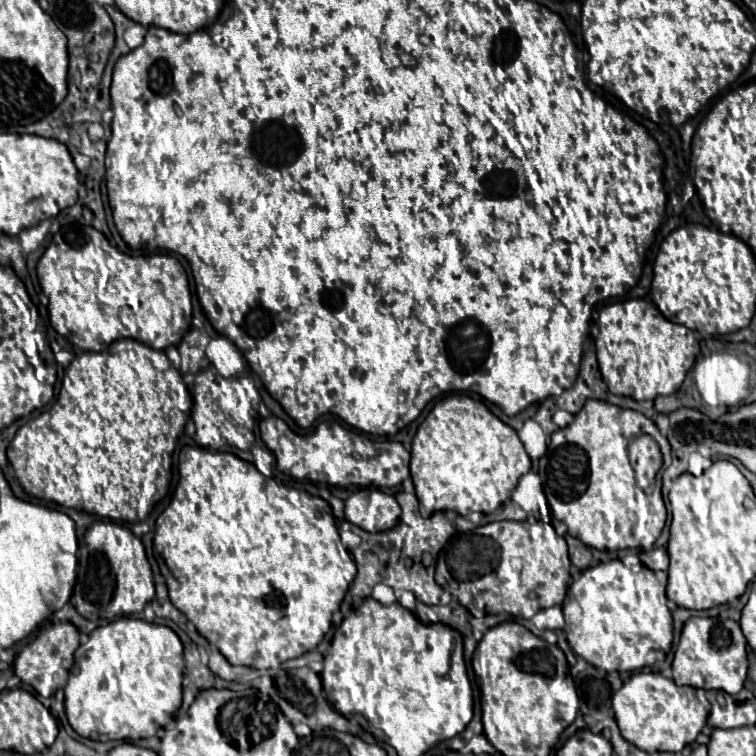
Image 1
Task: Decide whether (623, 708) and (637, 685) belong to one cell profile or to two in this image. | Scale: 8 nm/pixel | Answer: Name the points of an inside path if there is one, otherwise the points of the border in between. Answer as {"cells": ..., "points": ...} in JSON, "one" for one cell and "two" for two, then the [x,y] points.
{"cells":"one","points":[[621,693]]}

